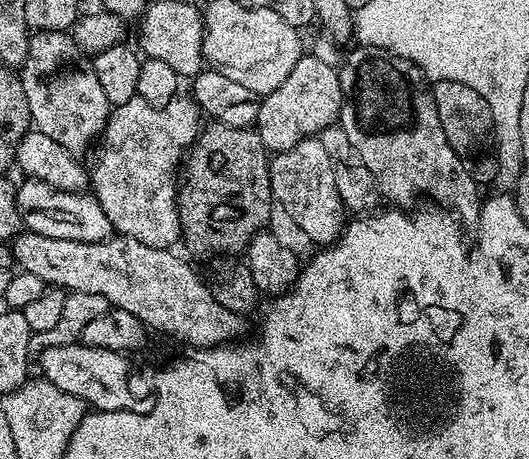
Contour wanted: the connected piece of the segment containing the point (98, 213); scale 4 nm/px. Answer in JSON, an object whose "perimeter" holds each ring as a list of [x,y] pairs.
{"perimeter":[[[25,179],[23,183],[24,185],[21,183],[16,189],[16,205],[18,206],[20,223],[27,231],[37,232],[46,238],[66,238],[74,242],[98,242],[113,235],[114,229],[110,218],[106,218],[96,196],[87,191],[67,192],[66,190],[58,190],[54,186],[46,186],[46,182],[38,182],[37,180]]]}

